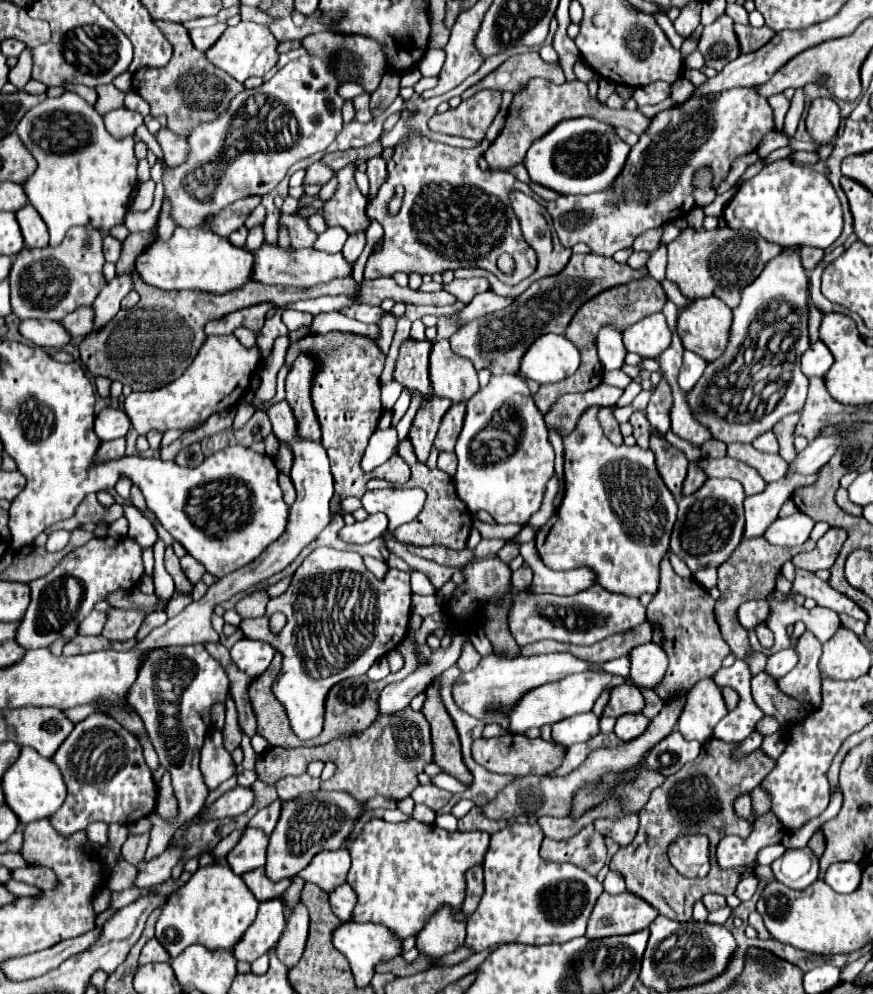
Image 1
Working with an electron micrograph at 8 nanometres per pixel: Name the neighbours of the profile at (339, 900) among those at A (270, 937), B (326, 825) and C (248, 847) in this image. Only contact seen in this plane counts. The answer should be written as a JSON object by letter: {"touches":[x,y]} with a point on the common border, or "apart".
{"A":"apart","B":"apart","C":"apart"}

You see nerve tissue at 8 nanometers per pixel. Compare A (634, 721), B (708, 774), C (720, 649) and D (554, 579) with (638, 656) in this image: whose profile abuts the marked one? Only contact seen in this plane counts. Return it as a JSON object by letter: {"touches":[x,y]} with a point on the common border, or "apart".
{"A":"apart","B":"apart","C":{"touches":[666,666]},"D":"apart"}

